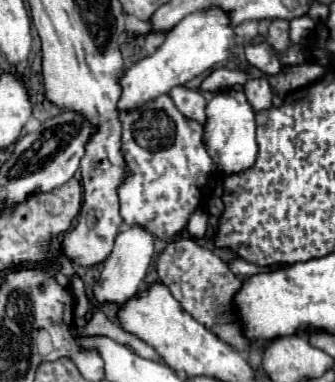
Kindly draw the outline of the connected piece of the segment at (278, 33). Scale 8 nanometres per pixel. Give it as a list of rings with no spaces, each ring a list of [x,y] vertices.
[[[273,19],[271,27],[269,27],[269,33],[267,33],[267,43],[277,53],[287,51],[291,47],[291,41],[289,41],[289,21],[285,21],[285,19]]]

